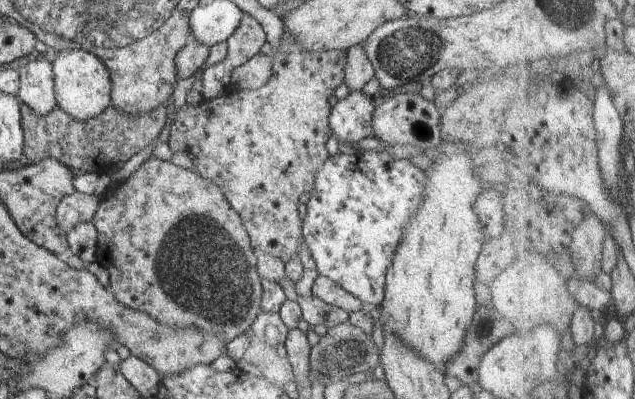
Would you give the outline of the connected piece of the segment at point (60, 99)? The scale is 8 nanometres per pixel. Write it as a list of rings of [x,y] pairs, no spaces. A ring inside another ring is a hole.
[[[63,49],[56,53],[52,64],[56,106],[78,121],[98,117],[111,104],[113,83],[103,61],[92,52],[80,49]]]

